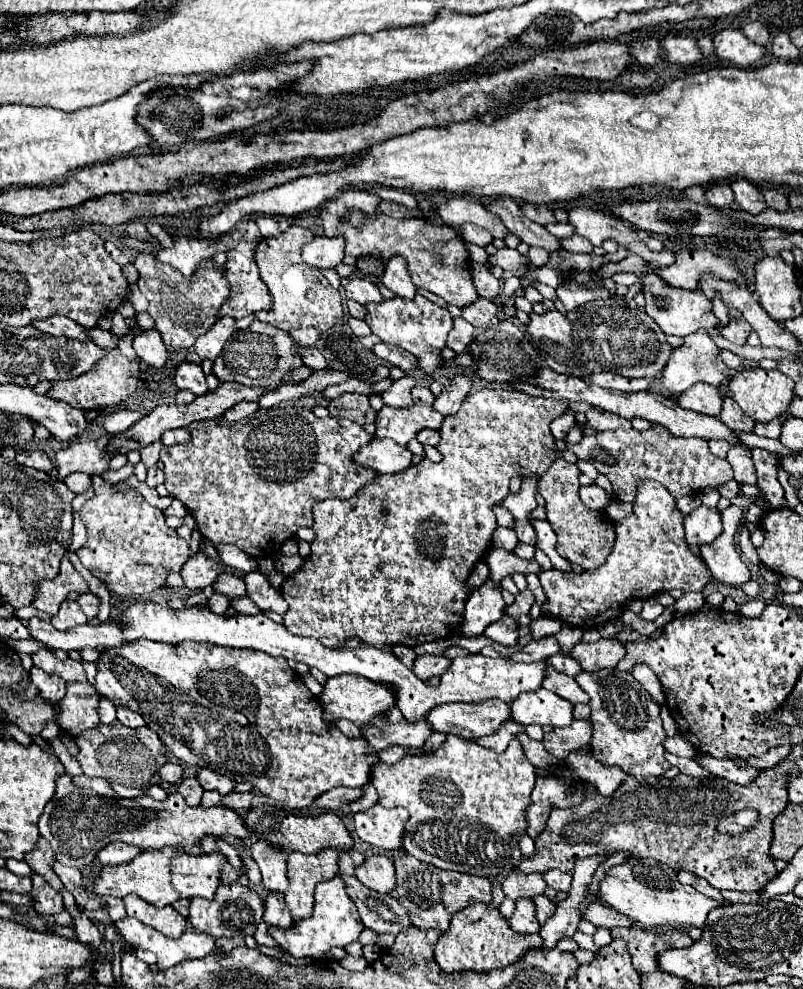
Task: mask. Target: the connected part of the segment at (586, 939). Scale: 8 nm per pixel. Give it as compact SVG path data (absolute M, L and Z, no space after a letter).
M577 931L574 936L574 940L577 942L579 948L584 950L589 950L595 954L599 951L597 947L595 947L593 937L590 935L586 935L581 933L580 931Z

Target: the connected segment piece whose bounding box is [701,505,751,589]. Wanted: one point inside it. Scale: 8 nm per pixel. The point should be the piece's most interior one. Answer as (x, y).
(725, 564)

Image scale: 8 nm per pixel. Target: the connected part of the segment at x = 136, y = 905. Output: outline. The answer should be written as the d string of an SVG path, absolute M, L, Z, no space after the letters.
M137 895L125 897L123 903L125 903L125 909L127 909L129 917L137 917L141 923L161 931L163 935L167 935L171 939L181 937L187 929L187 919L181 913L177 913L171 905L165 905L161 909L157 909L155 905L149 905L147 901L143 901Z

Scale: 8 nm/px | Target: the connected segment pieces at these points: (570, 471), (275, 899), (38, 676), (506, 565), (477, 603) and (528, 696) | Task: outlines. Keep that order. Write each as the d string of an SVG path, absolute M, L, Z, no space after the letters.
M565 459L553 461L553 465L547 469L547 473L539 479L537 491L543 495L545 509L547 509L547 521L557 533L557 553L565 557L571 563L581 565L583 569L597 569L609 553L613 551L615 541L615 525L603 511L593 511L587 505L583 505L579 497L579 475L575 463L567 463Z
M269 893L265 899L265 917L263 921L267 927L277 927L277 929L289 929L293 919L291 913L283 901L283 895L279 893Z
M31 667L31 681L33 681L33 685L39 689L39 693L41 695L45 695L47 697L47 701L51 701L51 703L57 703L63 695L65 695L65 681L61 681L61 677L57 677L57 675L47 675L43 669L39 669L39 667Z
M505 549L489 551L487 565L489 565L489 579L493 581L495 589L501 589L501 581L507 575L513 575L513 573L539 573L541 571L535 559L525 561L525 559L519 559L517 555L513 555L511 551L505 551Z
M485 581L479 589L469 595L465 605L465 619L459 627L459 633L463 637L479 637L483 635L483 629L489 623L495 623L505 613L505 601L501 597L501 591L491 589L489 581Z
M547 689L521 693L521 697L511 703L511 713L513 721L523 725L537 723L551 727L567 727L573 723L573 703L561 699Z

